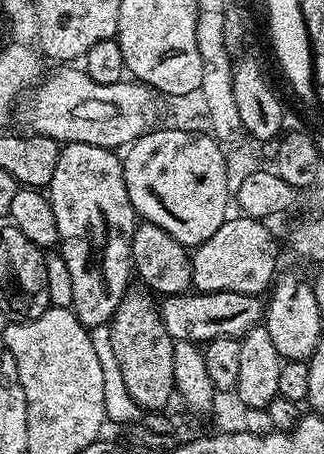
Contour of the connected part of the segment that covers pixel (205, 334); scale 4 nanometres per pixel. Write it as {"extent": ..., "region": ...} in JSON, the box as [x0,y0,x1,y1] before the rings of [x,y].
{"extent":[160,292,263,345],"region":[[[201,292],[167,295],[160,300],[161,320],[174,341],[204,345],[219,337],[240,339],[263,319],[263,303],[256,295],[239,292]]]}

